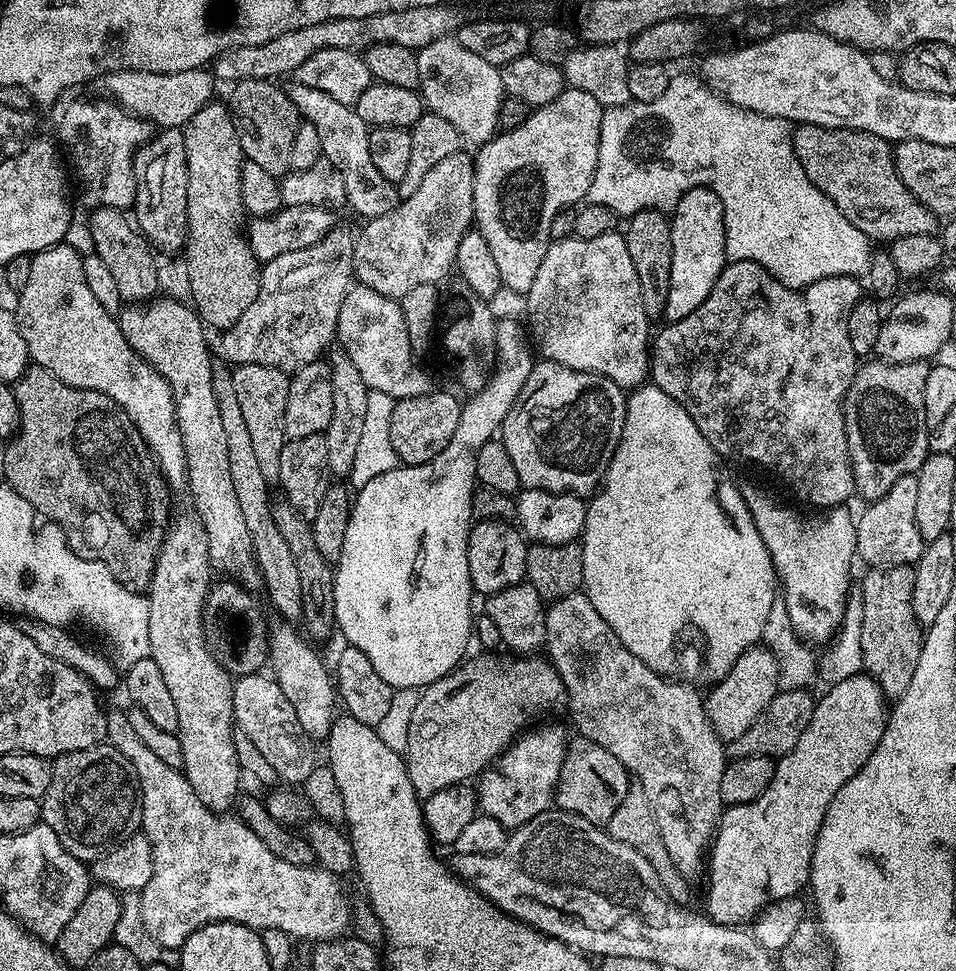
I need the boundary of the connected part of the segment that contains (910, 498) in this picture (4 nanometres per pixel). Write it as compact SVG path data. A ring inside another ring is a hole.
M913 474L898 478L882 498L871 501L855 521L856 556L872 568L893 568L903 564L912 566L924 552L925 540L918 534L914 522L914 505L918 499L918 478Z

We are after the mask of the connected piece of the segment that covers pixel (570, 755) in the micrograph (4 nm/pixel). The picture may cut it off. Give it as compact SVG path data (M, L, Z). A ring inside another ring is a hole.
M577 735L568 741L568 749L556 783L554 804L559 811L578 814L586 818L586 822L604 826L613 816L614 810L618 810L622 798L626 798L629 783L628 772L622 762L618 762L614 754L610 754L610 750L602 750L598 742L590 742L586 737Z

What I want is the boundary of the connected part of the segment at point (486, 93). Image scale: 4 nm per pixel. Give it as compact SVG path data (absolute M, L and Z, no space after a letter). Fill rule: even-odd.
M455 38L430 42L425 48L416 52L418 62L419 93L424 98L427 111L446 118L446 122L454 125L454 130L460 132L465 141L472 146L479 146L491 140L498 132L498 110L506 95L500 77L500 68L492 62L478 58L474 50L466 50L466 46L459 44Z

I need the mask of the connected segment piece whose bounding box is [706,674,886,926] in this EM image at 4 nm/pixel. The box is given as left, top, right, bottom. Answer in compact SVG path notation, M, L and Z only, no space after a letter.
M859 674L846 678L845 681L838 681L837 684L831 685L827 691L829 692L824 697L819 697L816 700L816 709L810 718L810 726L806 726L806 730L802 730L802 738L798 738L798 742L794 742L794 750L790 750L776 760L774 778L770 782L770 786L766 786L763 794L754 802L750 802L749 804L734 804L725 807L721 811L715 833L710 841L710 851L706 856L706 870L708 866L708 909L706 909L706 915L715 924L747 925L749 922L755 921L773 901L784 899L787 896L794 896L805 891L806 885L809 883L808 875L812 869L814 842L816 841L818 830L822 826L822 818L826 818L826 810L830 806L830 802L834 802L838 790L842 790L842 786L846 786L846 782L850 782L854 778L854 774L858 774L858 770L862 770L862 766L866 766L870 754L874 754L874 750L882 738L886 723L886 697L882 694L879 686L873 682L871 676Z

